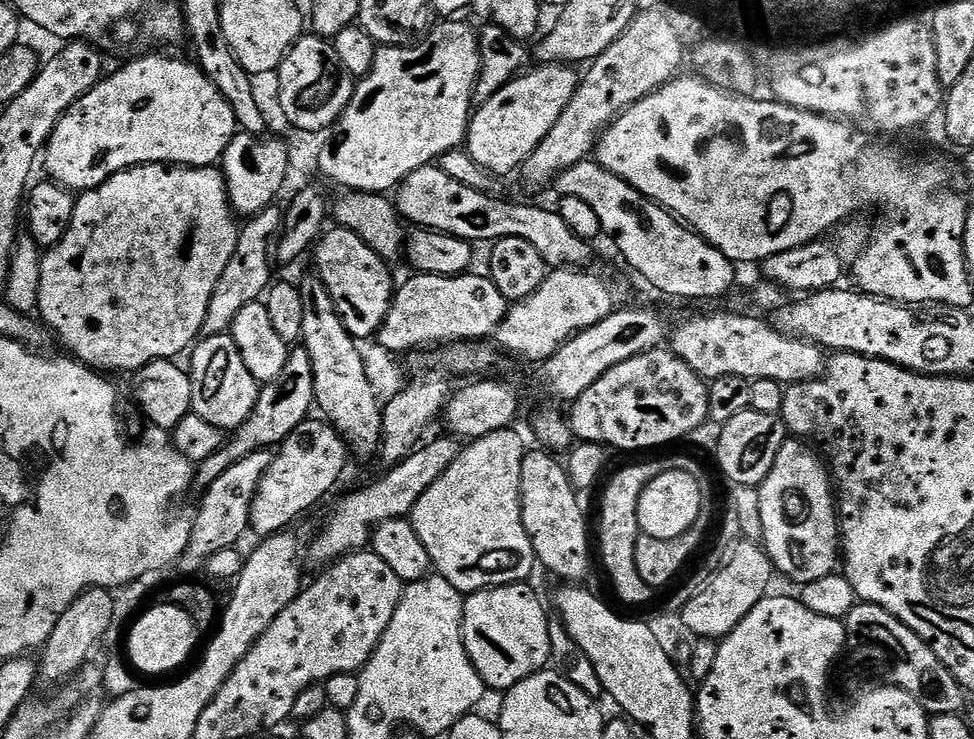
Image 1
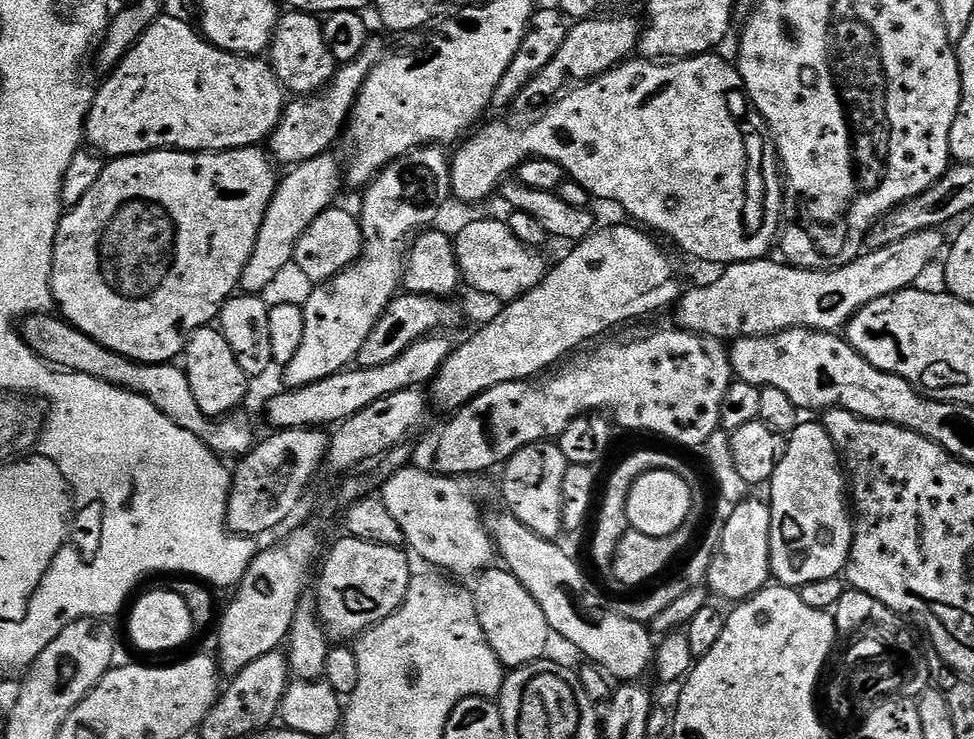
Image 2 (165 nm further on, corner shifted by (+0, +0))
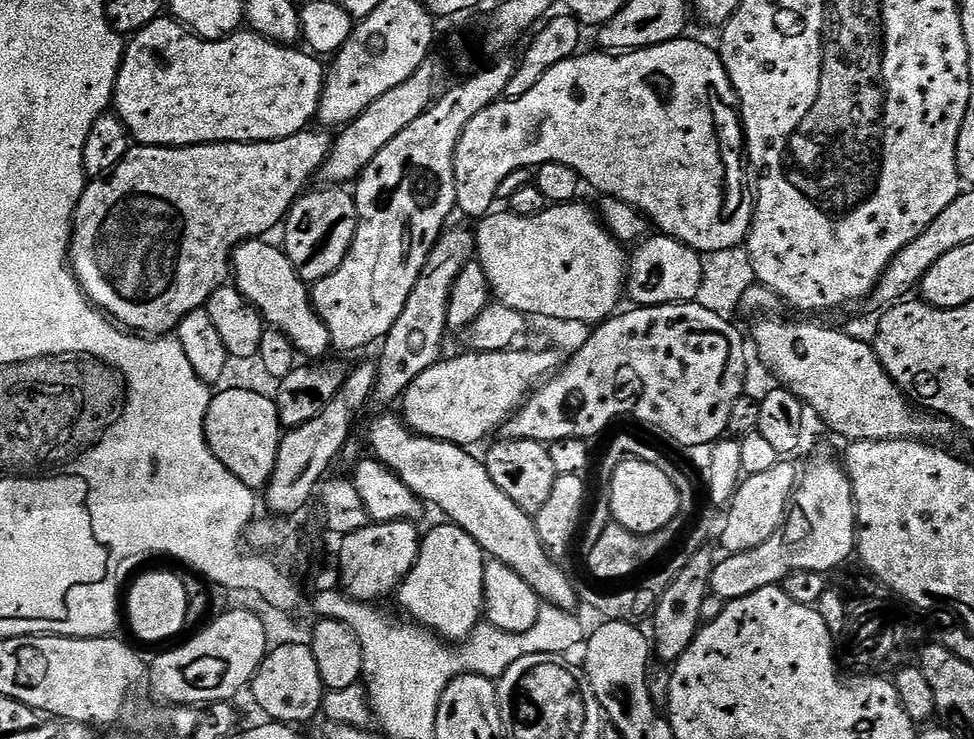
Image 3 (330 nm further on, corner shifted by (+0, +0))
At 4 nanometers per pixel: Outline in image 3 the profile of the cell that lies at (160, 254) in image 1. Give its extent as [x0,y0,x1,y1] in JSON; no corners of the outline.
[68,130,334,338]

